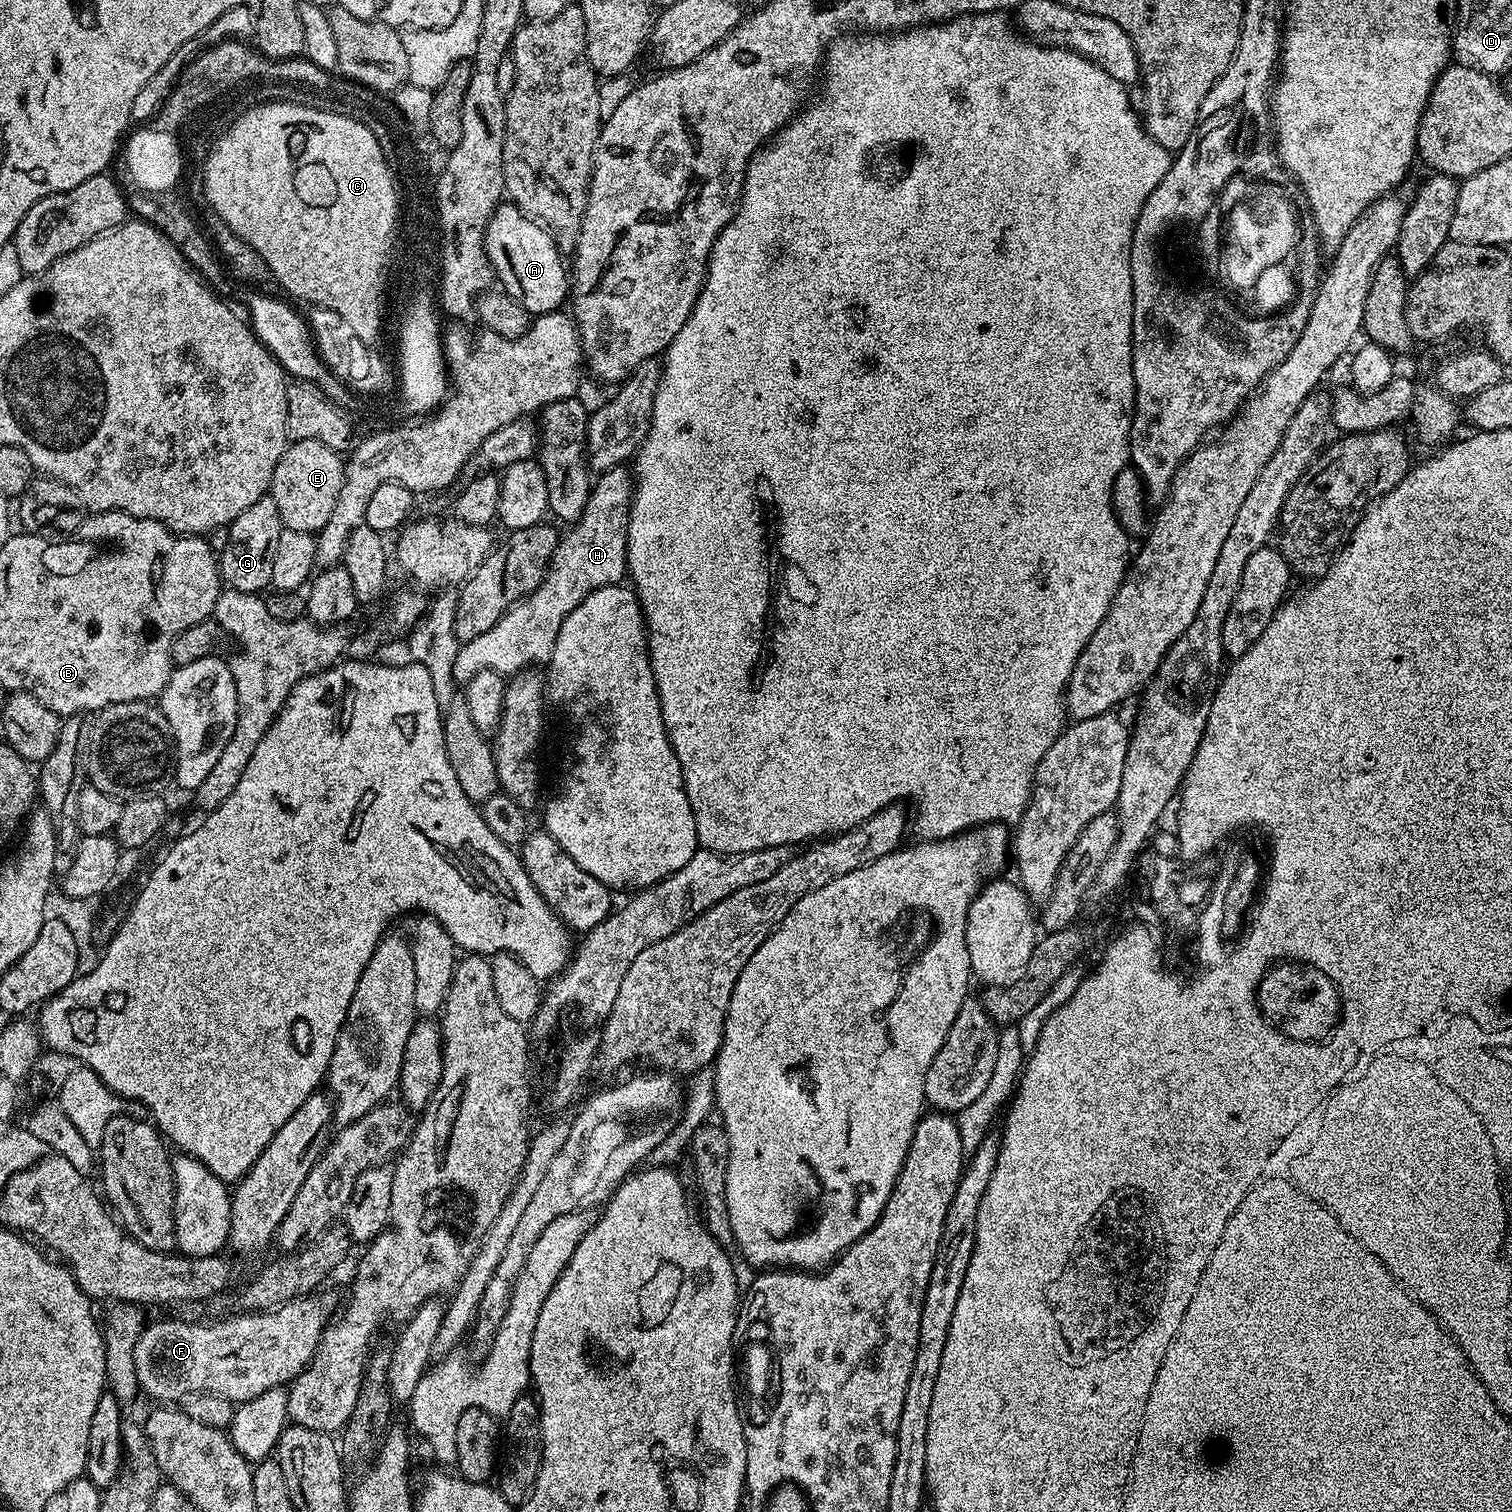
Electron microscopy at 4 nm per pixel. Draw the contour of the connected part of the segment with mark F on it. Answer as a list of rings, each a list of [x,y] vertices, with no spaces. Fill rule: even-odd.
[[[310,1295],[302,1300],[291,1300],[285,1304],[279,1304],[276,1308],[269,1308],[262,1312],[245,1311],[243,1314],[240,1314],[244,1316],[232,1316],[229,1320],[222,1320],[218,1324],[191,1324],[188,1320],[160,1320],[157,1324],[149,1323],[144,1331],[140,1333],[138,1342],[134,1346],[134,1370],[138,1374],[141,1393],[145,1397],[153,1396],[156,1402],[176,1402],[172,1400],[180,1399],[180,1401],[183,1401],[187,1397],[202,1392],[209,1392],[233,1402],[243,1402],[258,1398],[258,1394],[266,1394],[266,1390],[271,1388],[291,1385],[292,1381],[312,1363],[312,1358],[316,1355],[316,1349],[320,1347],[330,1323],[327,1302],[316,1299],[315,1295]]]

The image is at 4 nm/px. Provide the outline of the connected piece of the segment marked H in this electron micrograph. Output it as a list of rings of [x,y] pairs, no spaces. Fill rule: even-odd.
[[[627,467],[611,468],[609,472],[601,472],[595,477],[592,493],[582,512],[582,518],[571,525],[560,538],[560,544],[554,550],[552,561],[548,563],[548,573],[544,581],[526,597],[526,602],[517,602],[504,613],[486,634],[478,634],[478,638],[463,641],[457,650],[454,660],[453,678],[456,682],[467,682],[482,670],[489,668],[508,678],[513,674],[543,665],[552,657],[554,642],[558,638],[558,630],[562,630],[562,622],[566,622],[566,614],[582,602],[594,590],[602,586],[616,586],[625,579],[628,570],[628,519],[632,509],[634,480]]]

